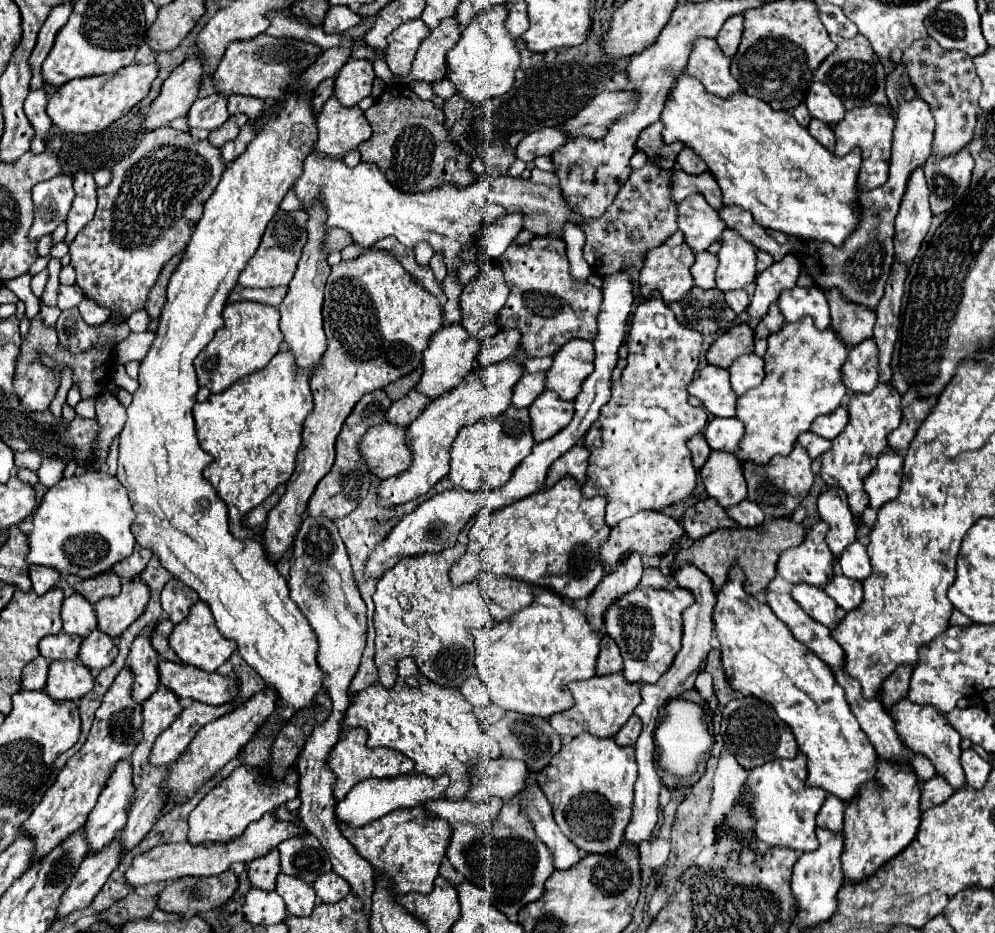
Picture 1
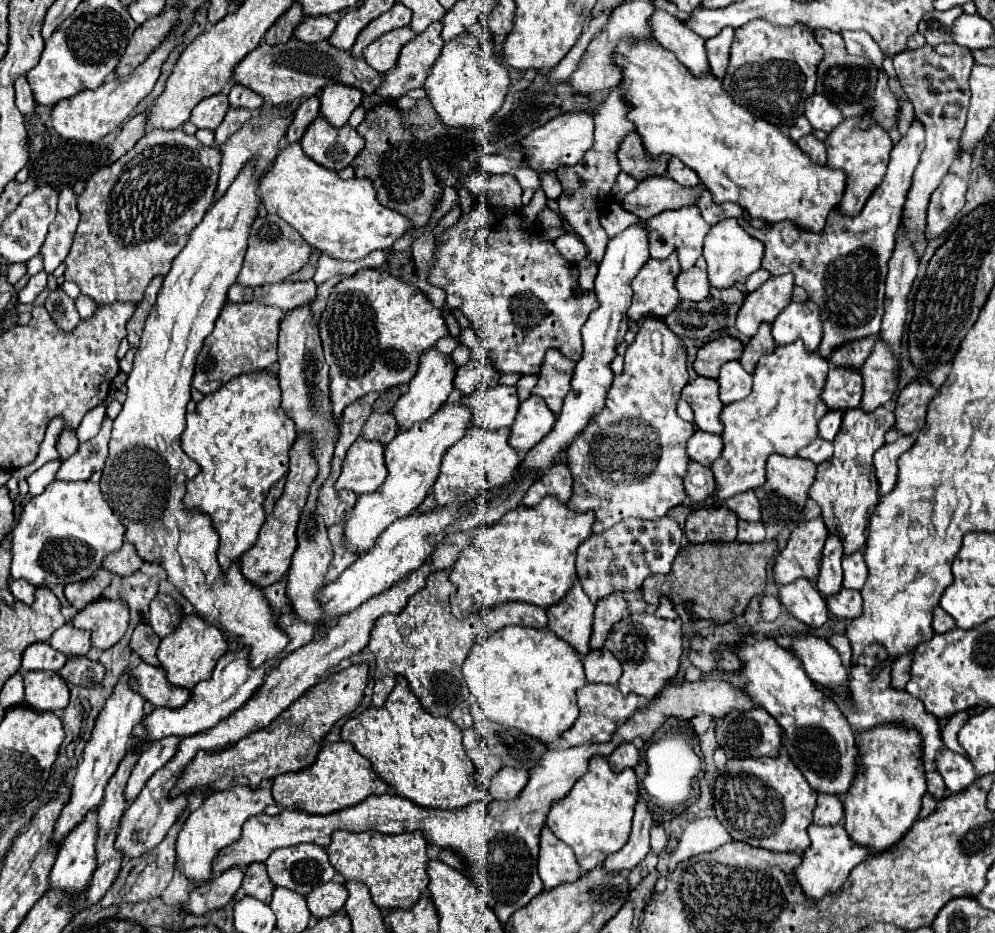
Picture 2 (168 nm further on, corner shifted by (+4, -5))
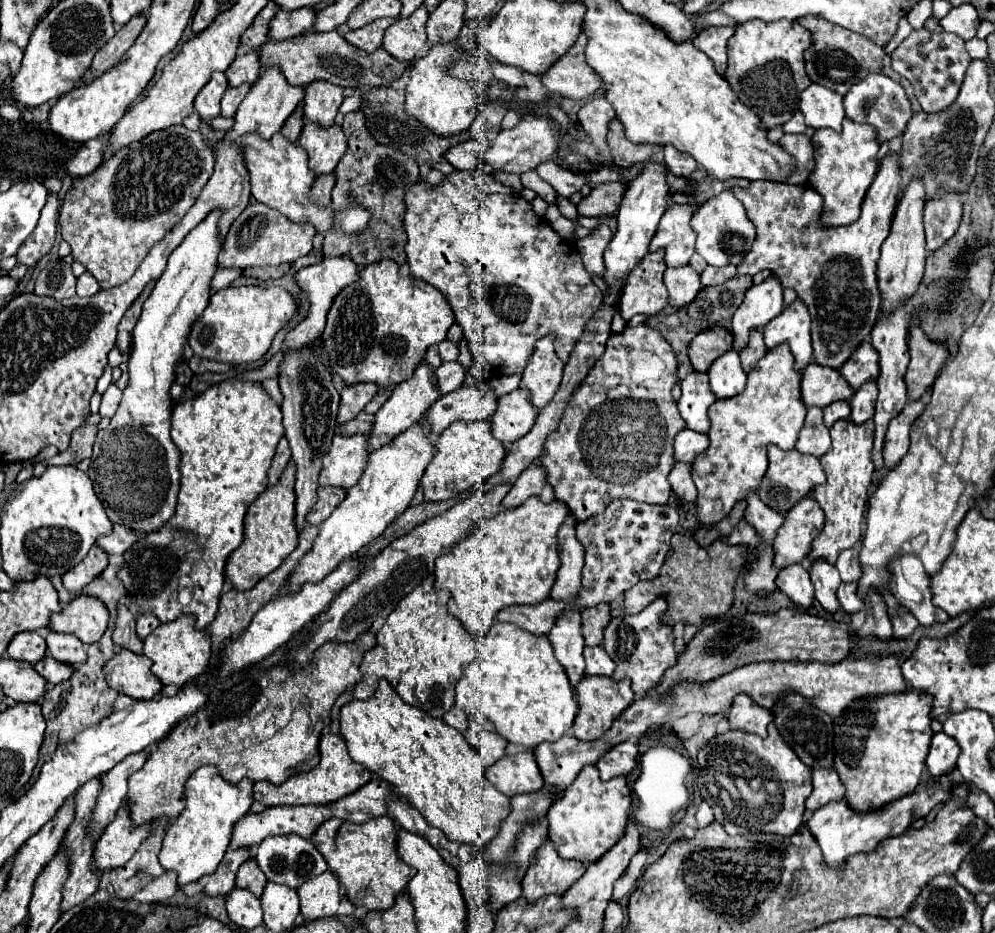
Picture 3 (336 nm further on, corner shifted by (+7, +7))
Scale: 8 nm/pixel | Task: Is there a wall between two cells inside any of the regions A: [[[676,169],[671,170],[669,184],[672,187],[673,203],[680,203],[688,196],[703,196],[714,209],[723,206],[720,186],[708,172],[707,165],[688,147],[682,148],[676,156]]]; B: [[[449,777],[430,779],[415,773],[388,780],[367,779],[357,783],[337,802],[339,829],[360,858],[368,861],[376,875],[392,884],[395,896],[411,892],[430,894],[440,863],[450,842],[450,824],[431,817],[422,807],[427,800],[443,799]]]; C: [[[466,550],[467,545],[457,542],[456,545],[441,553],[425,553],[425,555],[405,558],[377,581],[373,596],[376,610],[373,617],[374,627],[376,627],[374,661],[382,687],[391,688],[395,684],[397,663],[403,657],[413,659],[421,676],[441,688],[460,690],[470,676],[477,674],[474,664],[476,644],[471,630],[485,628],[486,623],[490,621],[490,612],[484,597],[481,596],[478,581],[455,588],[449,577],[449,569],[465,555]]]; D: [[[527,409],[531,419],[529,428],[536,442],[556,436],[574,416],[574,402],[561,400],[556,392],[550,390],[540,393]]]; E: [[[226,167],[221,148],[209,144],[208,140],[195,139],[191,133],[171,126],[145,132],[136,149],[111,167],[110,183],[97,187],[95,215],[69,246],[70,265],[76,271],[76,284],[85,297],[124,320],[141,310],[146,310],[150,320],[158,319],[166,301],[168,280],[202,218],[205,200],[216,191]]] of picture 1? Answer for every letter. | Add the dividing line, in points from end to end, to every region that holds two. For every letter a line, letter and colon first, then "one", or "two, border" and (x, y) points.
A: two, border (676, 167), (678, 166), (691, 175), (707, 172)
B: two, border (421, 806), (396, 808), (361, 826), (340, 825)
C: one
D: one
E: two, border (182, 254), (179, 253), (172, 256), (163, 265), (157, 279), (147, 294), (144, 309)

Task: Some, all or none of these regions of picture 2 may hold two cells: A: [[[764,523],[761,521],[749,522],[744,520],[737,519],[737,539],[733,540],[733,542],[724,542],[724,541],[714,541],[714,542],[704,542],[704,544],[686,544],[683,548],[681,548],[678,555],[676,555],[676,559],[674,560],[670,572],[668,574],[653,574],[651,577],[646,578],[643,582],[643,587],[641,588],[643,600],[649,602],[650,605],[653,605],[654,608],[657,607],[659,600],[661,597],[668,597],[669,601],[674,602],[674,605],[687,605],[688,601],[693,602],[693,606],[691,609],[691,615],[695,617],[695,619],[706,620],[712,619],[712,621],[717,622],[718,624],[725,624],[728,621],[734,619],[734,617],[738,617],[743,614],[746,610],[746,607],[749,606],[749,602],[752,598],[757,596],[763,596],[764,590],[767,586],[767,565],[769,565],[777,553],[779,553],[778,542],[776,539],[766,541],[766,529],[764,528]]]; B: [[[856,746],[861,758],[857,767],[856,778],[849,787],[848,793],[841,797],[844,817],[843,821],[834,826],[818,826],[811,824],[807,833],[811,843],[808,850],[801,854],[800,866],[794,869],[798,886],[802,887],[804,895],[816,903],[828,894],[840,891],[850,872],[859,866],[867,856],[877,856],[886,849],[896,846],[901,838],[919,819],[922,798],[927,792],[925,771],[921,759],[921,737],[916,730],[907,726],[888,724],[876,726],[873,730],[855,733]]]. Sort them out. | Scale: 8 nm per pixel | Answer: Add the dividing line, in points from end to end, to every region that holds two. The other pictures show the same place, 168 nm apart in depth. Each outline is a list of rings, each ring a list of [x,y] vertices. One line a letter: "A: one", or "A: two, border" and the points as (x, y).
A: two, border (737, 538), (739, 541), (744, 542), (762, 541), (764, 538)
B: two, border (842, 822), (847, 835), (857, 844), (862, 845), (869, 854)

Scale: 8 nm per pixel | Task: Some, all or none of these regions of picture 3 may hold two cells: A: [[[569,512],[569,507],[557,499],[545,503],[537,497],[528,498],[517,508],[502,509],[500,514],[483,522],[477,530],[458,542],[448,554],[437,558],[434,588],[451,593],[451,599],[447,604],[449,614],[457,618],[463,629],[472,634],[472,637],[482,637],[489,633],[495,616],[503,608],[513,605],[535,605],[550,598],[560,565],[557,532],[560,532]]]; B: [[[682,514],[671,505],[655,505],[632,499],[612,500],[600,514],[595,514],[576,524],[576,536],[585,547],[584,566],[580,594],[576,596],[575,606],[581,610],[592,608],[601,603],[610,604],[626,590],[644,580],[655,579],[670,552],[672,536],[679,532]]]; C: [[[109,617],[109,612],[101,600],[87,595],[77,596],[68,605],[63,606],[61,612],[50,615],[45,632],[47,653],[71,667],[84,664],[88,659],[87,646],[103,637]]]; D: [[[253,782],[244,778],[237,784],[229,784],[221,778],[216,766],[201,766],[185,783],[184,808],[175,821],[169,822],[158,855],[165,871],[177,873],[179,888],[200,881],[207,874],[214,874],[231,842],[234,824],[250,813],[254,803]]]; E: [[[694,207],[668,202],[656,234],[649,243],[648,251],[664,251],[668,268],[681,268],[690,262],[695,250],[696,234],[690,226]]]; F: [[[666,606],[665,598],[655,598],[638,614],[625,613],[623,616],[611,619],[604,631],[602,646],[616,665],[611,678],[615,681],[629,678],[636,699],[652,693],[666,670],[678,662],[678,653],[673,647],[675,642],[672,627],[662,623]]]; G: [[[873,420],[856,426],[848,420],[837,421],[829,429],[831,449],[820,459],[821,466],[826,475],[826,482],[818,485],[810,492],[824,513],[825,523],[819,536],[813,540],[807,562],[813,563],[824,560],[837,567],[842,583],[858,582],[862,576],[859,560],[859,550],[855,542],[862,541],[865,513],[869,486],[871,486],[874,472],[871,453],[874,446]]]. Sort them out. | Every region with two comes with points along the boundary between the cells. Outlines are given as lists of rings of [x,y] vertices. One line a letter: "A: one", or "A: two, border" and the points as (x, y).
A: one
B: one
C: two, border (47, 631), (72, 633), (86, 646)
D: one
E: one
F: one
G: two, border (854, 548), (844, 549), (836, 558), (835, 564)

